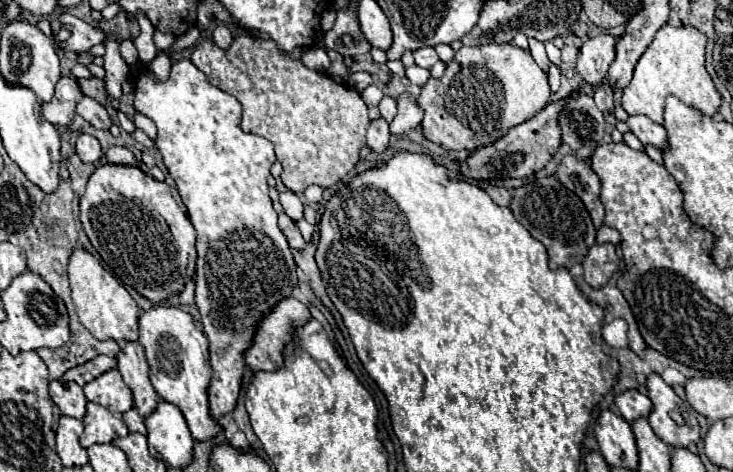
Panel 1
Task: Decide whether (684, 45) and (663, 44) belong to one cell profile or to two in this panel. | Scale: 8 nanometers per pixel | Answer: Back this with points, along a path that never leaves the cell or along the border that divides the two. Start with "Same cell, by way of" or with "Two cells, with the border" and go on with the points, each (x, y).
Same cell, by way of (675, 49)

